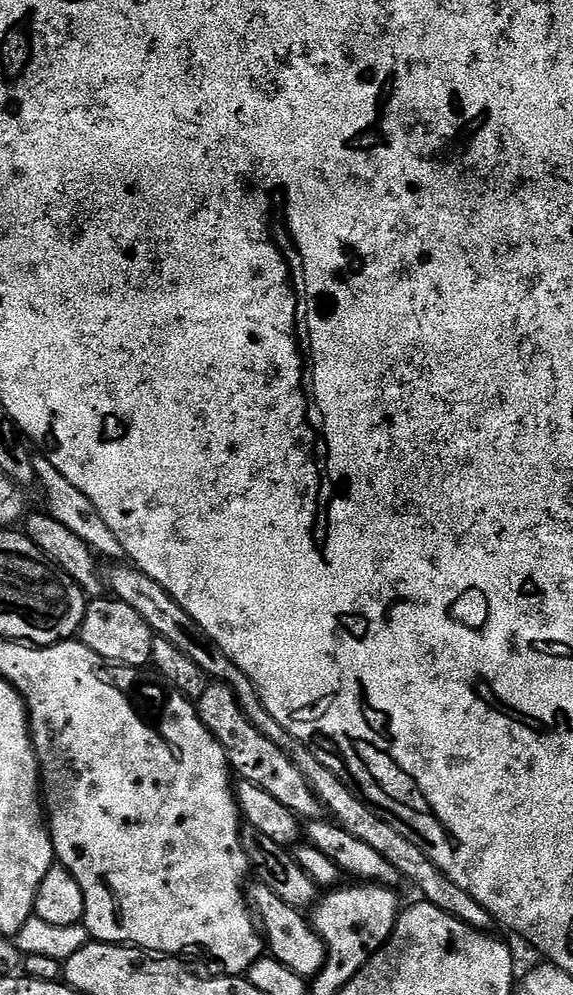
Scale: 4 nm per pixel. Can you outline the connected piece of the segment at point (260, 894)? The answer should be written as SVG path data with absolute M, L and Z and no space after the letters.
M259 882L253 883L250 888L250 904L258 917L259 927L266 941L267 951L278 962L290 966L294 974L305 978L315 978L324 968L324 963L328 960L328 951L324 945L324 940L312 927L309 917L299 908L291 908L270 886Z

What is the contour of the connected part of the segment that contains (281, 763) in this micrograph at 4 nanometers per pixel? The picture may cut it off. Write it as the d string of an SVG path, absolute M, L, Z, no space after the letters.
M209 682L206 686L206 694L202 694L202 698L195 701L195 706L200 713L200 721L215 734L216 741L224 747L231 771L240 780L266 790L266 794L278 798L282 806L286 806L295 816L305 821L317 819L321 815L321 802L306 782L304 775L296 769L296 763L278 746L274 746L274 742L270 742L270 738L263 736L246 718L230 686Z

